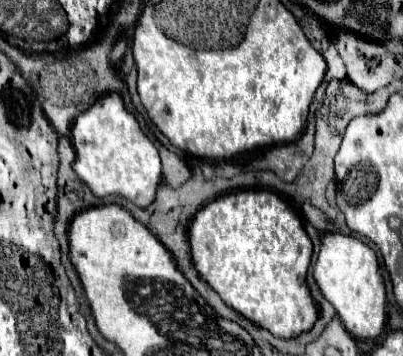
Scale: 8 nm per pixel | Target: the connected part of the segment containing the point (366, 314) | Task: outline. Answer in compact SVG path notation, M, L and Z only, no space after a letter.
M327 232L321 240L321 252L315 264L315 282L351 336L365 340L381 334L385 326L385 288L377 256L367 244L353 236Z

